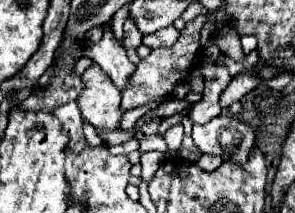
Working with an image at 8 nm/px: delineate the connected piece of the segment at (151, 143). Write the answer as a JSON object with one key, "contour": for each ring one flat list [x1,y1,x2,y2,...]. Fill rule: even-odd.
{"contour":[[149,135,140,140,139,152,144,153,145,151,160,151,164,153,167,151,167,145,161,135]]}

